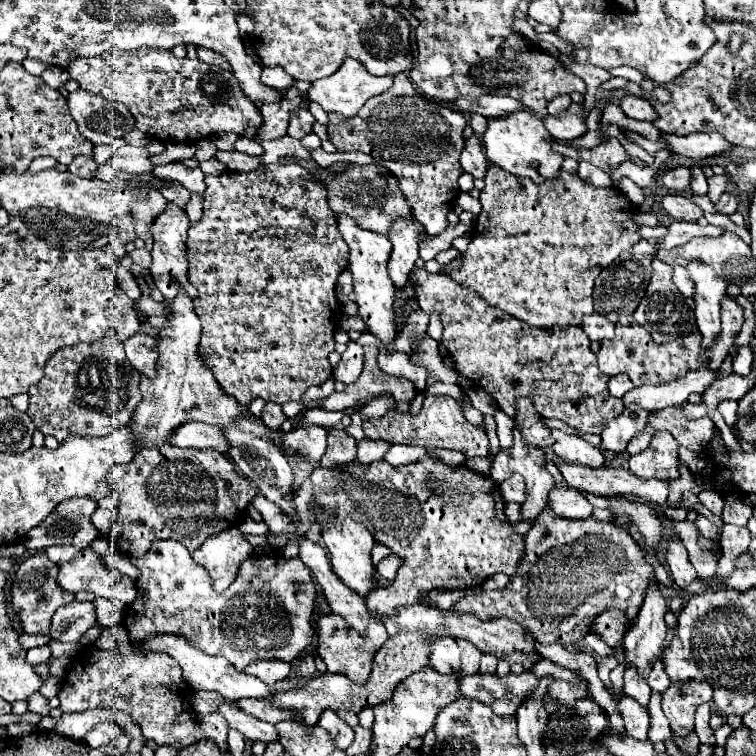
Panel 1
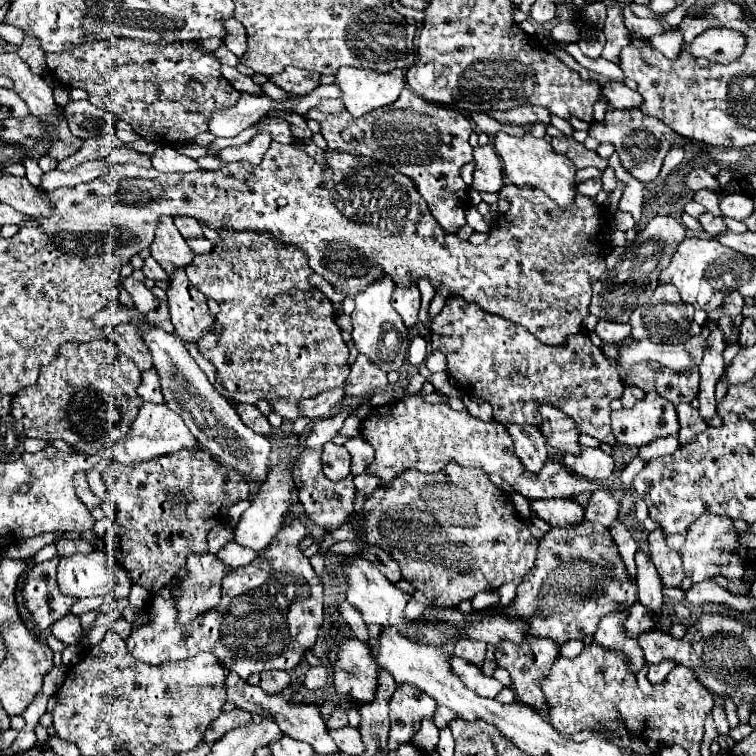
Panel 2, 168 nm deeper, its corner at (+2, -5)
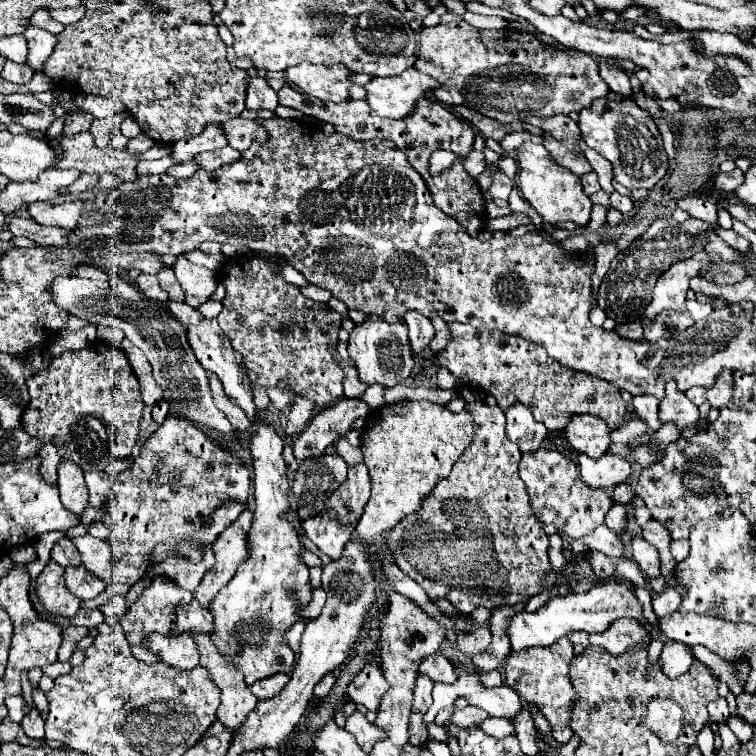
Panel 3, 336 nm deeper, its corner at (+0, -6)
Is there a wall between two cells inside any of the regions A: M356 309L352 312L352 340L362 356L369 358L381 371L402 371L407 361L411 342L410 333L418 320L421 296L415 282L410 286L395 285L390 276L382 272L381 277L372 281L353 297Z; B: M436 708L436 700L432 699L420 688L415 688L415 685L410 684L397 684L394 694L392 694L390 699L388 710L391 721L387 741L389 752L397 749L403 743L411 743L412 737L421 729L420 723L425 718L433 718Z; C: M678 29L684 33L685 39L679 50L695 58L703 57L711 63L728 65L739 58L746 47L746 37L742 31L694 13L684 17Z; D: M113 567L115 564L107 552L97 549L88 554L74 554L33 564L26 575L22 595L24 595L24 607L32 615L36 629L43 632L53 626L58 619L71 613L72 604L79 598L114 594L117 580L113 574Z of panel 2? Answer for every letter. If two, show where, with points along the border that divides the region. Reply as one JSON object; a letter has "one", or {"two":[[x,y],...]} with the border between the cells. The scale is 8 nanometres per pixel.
{"A":{"two":[[395,285],[391,292],[390,303],[409,329]]},"B":"one","C":{"two":[[721,25],[705,29],[690,41],[685,42]]},"D":{"two":[[59,558],[56,567],[57,587],[63,593],[75,599]]}}

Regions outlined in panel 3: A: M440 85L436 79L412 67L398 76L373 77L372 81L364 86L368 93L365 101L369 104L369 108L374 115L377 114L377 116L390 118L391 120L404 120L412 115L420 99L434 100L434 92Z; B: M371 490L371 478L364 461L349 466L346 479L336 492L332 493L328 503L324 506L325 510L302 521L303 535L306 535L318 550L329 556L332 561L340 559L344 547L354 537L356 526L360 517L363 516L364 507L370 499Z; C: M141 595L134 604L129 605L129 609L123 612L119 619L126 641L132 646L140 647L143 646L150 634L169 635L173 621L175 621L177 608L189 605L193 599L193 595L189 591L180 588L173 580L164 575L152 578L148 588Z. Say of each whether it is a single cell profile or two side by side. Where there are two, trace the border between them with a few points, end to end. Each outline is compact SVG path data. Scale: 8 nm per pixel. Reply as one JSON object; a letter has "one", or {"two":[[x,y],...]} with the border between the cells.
{"A":"one","B":"one","C":"one"}

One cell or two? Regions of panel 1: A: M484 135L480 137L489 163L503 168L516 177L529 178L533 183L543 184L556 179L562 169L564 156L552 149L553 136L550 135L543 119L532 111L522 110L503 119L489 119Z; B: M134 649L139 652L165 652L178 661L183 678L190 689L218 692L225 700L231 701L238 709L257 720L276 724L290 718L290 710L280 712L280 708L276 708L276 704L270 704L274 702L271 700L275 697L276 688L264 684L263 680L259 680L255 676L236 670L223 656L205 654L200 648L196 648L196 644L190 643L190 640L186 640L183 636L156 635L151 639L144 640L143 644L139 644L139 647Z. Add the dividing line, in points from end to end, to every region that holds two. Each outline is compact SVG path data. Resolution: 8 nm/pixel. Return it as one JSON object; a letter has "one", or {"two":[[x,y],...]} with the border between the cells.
{"A":"one","B":{"two":[[270,700],[268,698],[244,697],[238,699],[234,704]]}}

